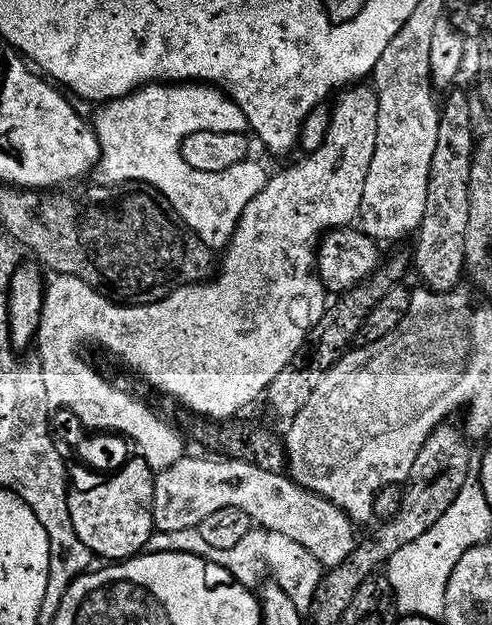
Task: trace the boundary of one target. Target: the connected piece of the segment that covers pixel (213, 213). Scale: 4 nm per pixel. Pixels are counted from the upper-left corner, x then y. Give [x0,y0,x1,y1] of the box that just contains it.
[151,150,269,251]

